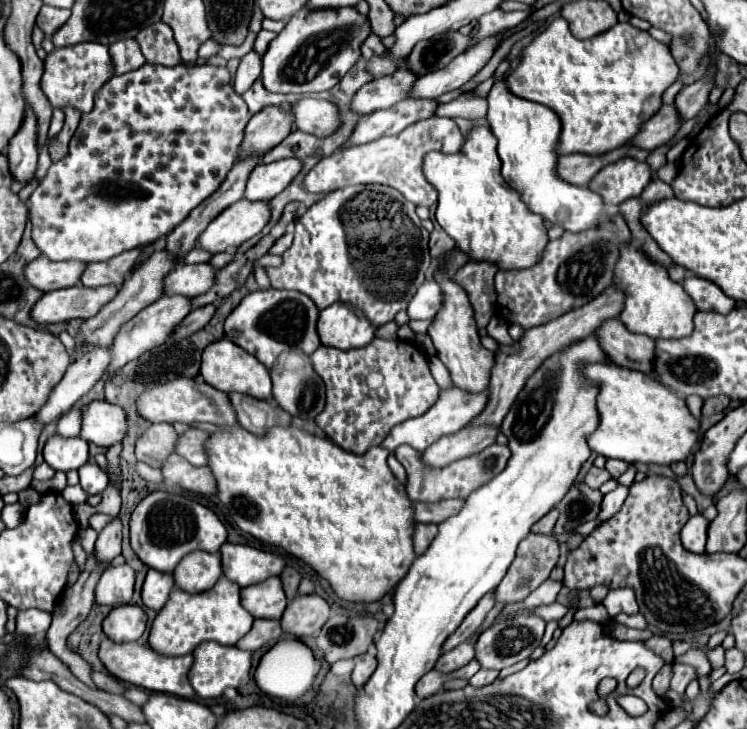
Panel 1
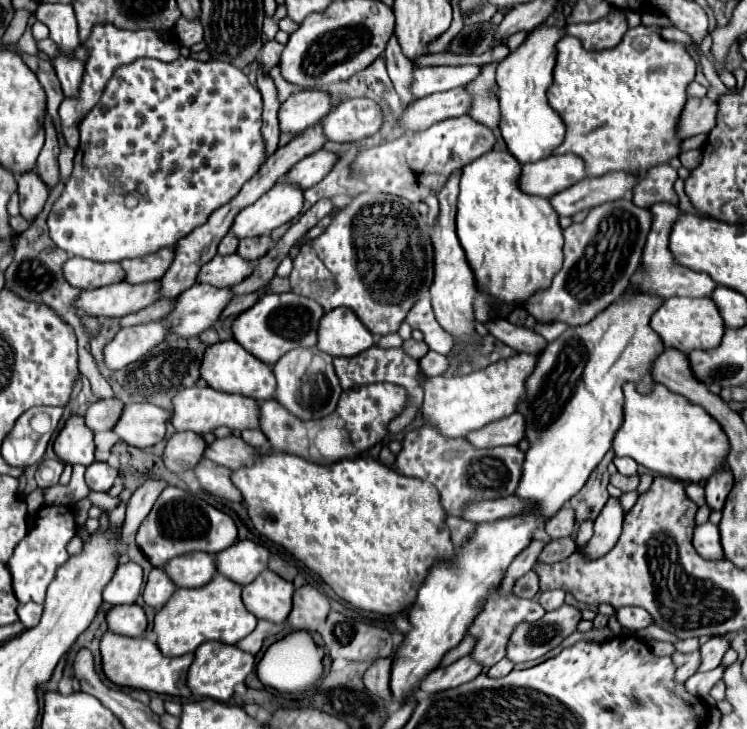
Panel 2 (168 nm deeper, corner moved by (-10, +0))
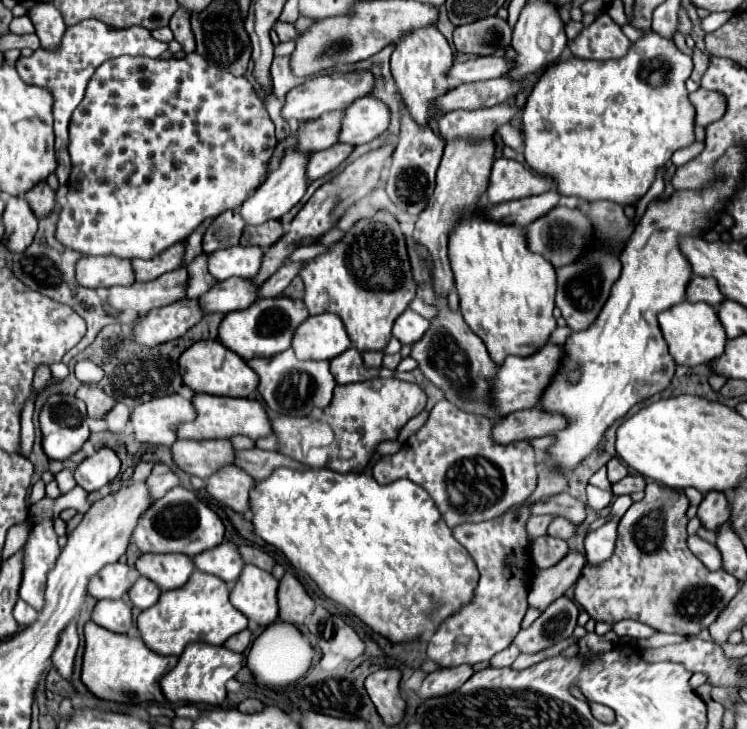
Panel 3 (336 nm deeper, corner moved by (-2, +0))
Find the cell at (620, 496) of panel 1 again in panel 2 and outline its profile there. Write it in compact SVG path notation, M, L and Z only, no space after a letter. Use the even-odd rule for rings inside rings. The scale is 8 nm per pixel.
M610 497L610 501L606 503L604 511L594 521L594 535L592 535L592 539L588 543L580 545L578 551L586 559L598 559L602 555L606 555L616 545L616 541L620 537L622 519L624 519L624 511L622 511L618 499Z

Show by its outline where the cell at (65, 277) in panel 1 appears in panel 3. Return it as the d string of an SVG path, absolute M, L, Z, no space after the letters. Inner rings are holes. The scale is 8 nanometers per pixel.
M82 257L76 263L76 281L84 287L112 287L112 285L130 285L134 283L132 267L128 259L104 259Z

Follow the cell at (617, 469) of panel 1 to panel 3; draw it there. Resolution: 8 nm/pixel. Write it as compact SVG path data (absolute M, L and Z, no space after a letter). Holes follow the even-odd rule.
M618 457L610 459L606 467L608 467L608 479L610 479L610 483L616 483L616 481L620 481L620 479L624 479L628 475L626 465Z

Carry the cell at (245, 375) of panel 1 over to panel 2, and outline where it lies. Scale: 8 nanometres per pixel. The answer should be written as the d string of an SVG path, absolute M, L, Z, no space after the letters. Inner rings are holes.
M222 341L214 343L204 351L200 377L210 385L216 387L222 393L238 393L244 397L252 397L256 401L266 401L274 397L276 379L272 373L272 367L256 359L252 353L248 353L244 347L240 347L236 341Z

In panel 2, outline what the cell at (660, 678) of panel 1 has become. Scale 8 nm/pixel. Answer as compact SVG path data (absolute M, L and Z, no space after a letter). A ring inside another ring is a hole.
M692 651L692 653L672 653L672 661L676 663L678 671L676 671L676 681L684 683L688 677L692 677L698 667L700 667L700 651Z

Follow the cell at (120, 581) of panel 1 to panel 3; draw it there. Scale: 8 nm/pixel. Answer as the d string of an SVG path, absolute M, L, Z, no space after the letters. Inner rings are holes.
M112 563L100 571L88 585L88 593L94 599L122 599L132 587L132 569L126 563Z

